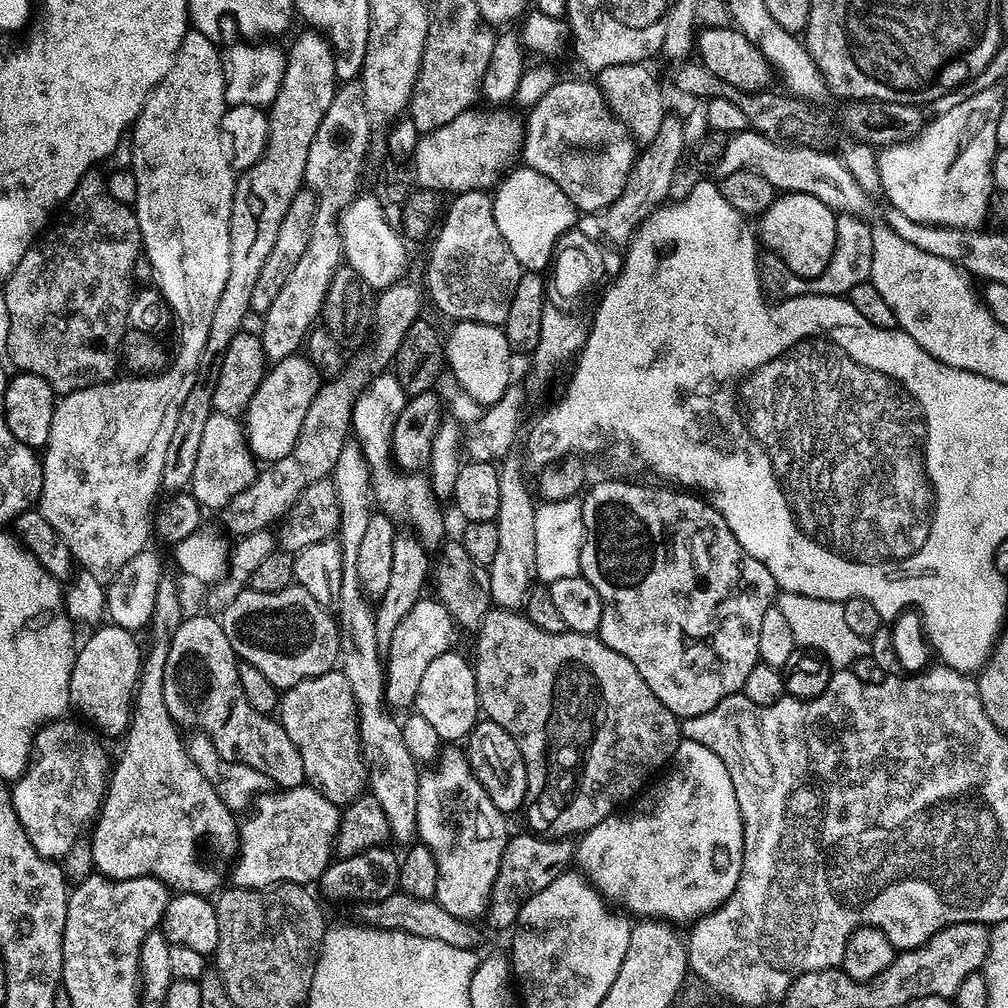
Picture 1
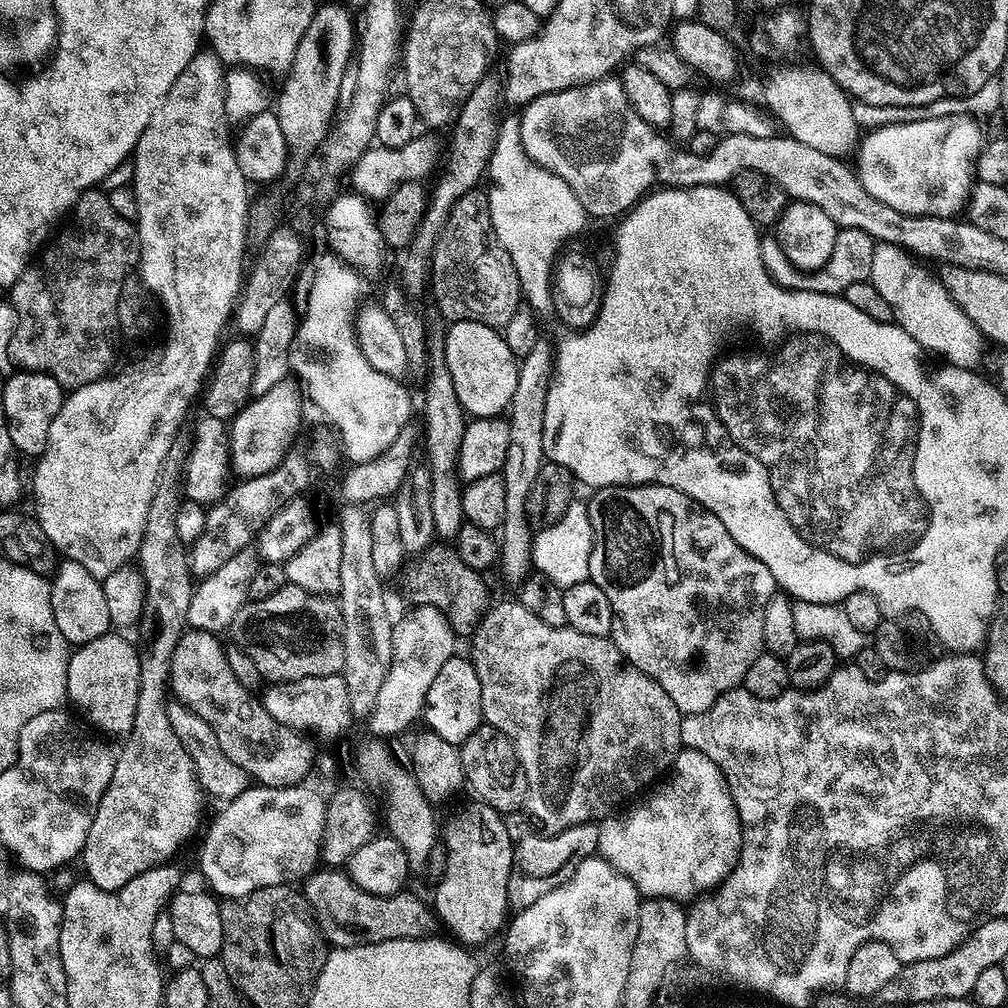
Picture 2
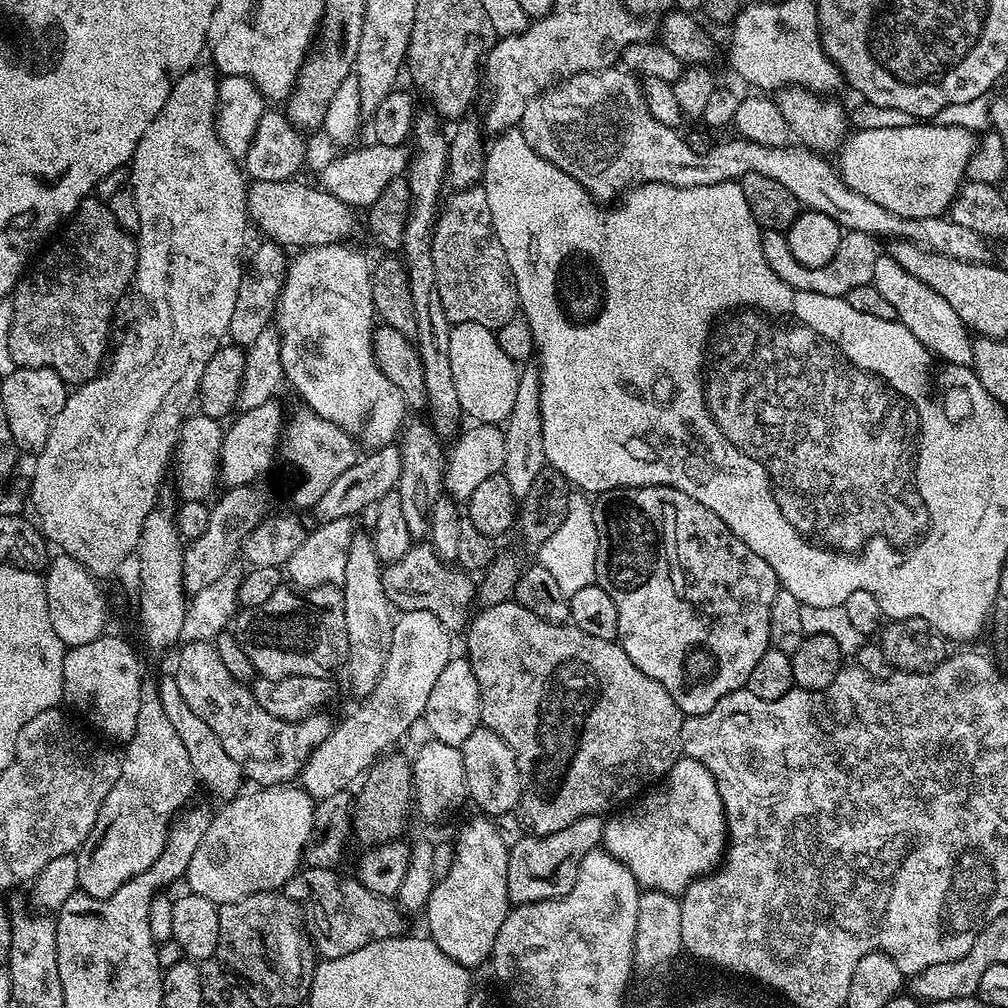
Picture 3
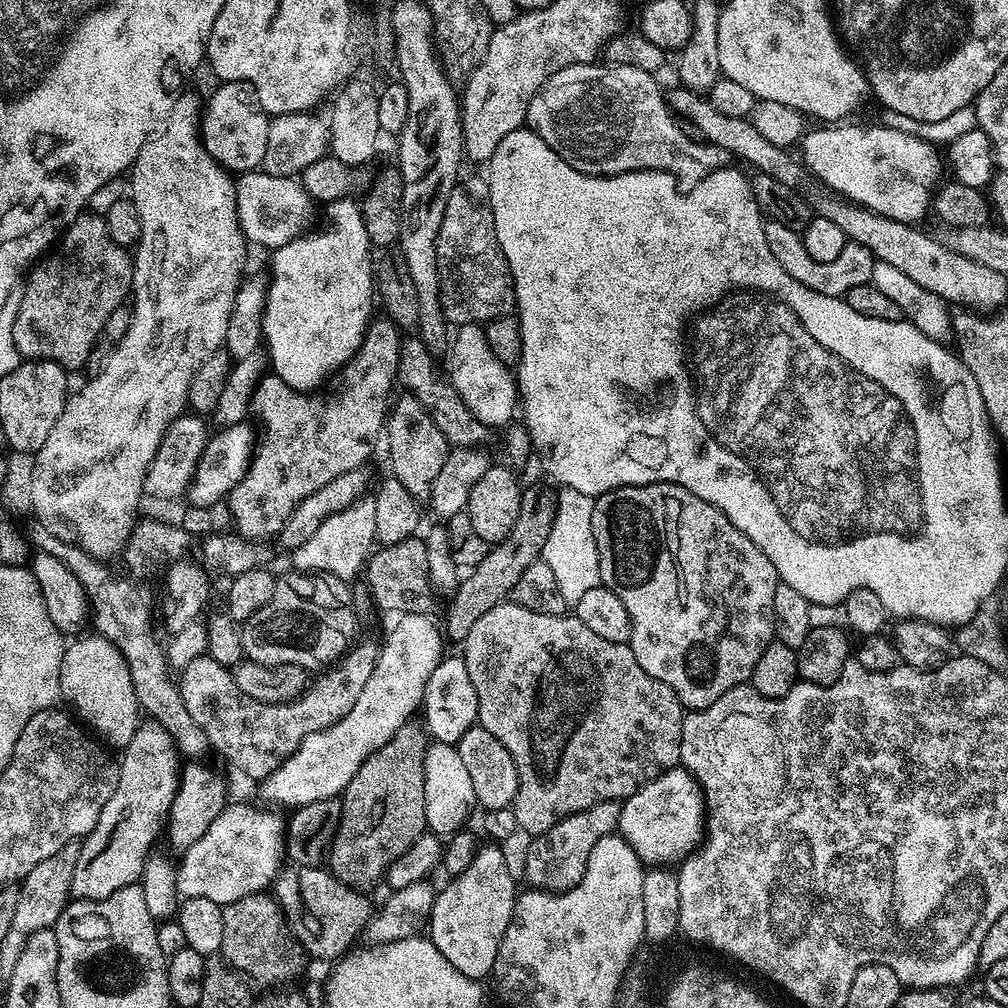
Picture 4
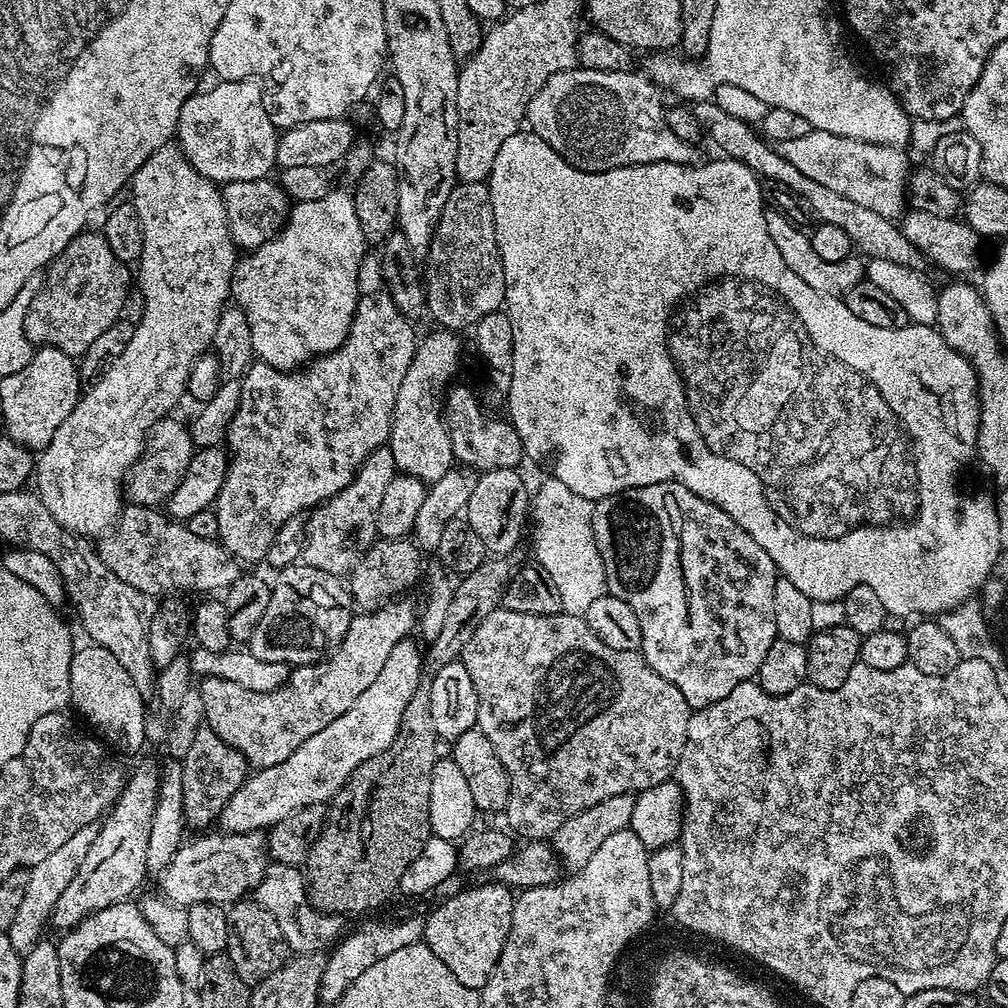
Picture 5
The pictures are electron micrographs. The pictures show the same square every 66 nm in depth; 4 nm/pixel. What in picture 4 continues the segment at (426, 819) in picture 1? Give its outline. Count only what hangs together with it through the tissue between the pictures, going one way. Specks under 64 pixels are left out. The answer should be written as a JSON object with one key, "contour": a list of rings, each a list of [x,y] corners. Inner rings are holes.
{"contour":[[[481,847],[466,868],[461,873],[453,875],[448,880],[449,884],[436,892],[426,929],[434,946],[438,946],[438,954],[442,954],[442,958],[446,958],[446,962],[450,962],[454,970],[477,982],[483,981],[483,976],[487,977],[492,971],[494,958],[498,956],[498,946],[502,942],[502,934],[506,932],[506,926],[510,926],[512,921],[512,911],[518,895],[518,887],[516,888],[515,882],[512,881],[512,872],[504,861],[503,850],[500,849],[503,847],[492,847],[496,848]]]}

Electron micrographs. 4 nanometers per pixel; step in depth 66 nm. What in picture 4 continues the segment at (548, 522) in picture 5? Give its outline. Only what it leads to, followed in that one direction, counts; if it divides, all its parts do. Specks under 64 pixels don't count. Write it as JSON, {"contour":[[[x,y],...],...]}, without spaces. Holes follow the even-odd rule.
{"contour":[[[569,491],[564,495],[568,496],[558,500],[556,520],[553,522],[550,536],[546,539],[542,558],[546,566],[550,566],[554,579],[558,581],[558,586],[562,589],[562,598],[566,598],[568,605],[575,606],[582,598],[582,594],[601,587],[600,559],[592,529],[593,497],[574,491]]]}

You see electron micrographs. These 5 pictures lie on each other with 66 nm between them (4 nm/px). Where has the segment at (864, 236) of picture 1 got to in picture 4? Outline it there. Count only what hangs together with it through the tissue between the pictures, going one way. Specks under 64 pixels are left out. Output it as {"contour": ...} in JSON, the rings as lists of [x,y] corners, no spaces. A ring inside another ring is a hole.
{"contour":[[[772,222],[767,225],[768,241],[770,242],[770,254],[781,264],[782,270],[794,278],[794,282],[802,282],[810,290],[818,294],[827,296],[847,297],[854,286],[862,286],[871,281],[876,265],[876,257],[866,246],[861,244],[845,243],[842,254],[834,262],[818,262],[815,258],[810,258],[810,253],[804,245],[804,237],[801,233],[796,232],[787,224]]]}

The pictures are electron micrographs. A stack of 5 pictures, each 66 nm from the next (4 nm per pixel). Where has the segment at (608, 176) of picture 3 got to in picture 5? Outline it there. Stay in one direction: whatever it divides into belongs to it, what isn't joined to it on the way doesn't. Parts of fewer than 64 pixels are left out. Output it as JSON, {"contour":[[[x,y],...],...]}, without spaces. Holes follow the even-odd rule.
{"contour":[[[577,66],[554,74],[545,82],[542,90],[538,90],[538,94],[534,94],[534,98],[528,103],[526,120],[531,131],[542,137],[568,164],[583,172],[605,172],[654,162],[695,165],[698,160],[697,145],[682,142],[682,138],[678,138],[678,134],[674,134],[674,130],[666,126],[666,104],[665,101],[660,101],[660,96],[661,89],[647,75],[640,73],[639,76],[636,70],[603,72]]]}

